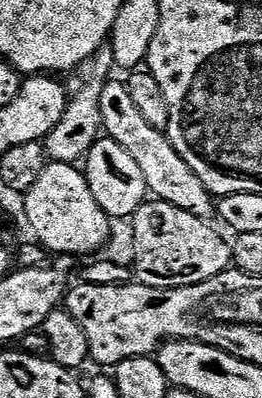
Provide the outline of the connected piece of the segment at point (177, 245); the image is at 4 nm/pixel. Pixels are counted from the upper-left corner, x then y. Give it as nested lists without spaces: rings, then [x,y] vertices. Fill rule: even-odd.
[[[147,201],[132,216],[134,223],[134,263],[132,271],[137,282],[153,287],[183,287],[184,285],[200,285],[200,281],[208,281],[231,266],[230,243],[220,232],[205,219],[196,217],[184,209],[176,209],[176,205],[168,205],[161,201]]]

